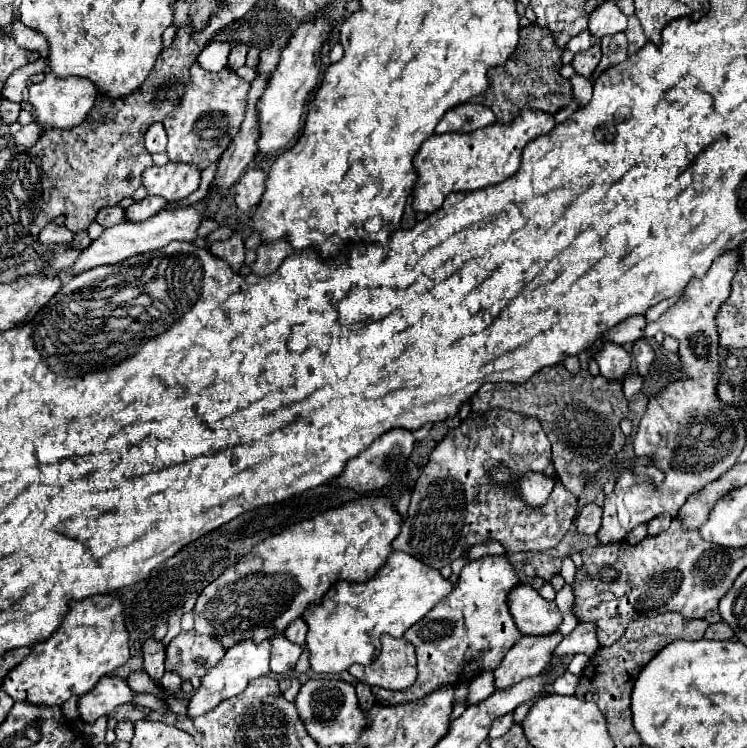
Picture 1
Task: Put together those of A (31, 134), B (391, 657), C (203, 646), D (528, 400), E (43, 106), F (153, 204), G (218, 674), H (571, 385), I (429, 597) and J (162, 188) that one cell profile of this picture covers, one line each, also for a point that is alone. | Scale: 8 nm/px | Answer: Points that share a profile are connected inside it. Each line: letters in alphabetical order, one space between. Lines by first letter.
A
B
C
D H
E
F
G
I
J

